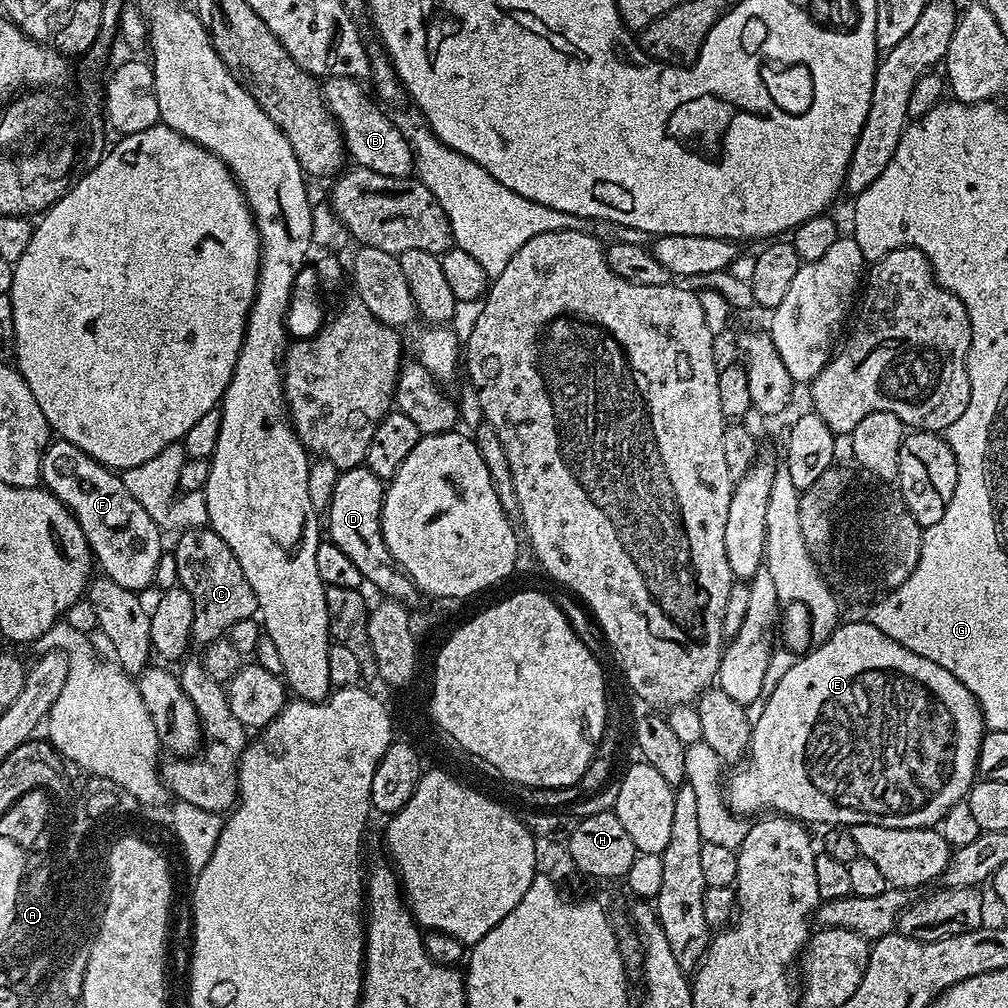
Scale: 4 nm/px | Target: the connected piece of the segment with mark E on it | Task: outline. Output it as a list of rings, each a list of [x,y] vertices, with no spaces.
[[[857,618],[853,624],[841,623],[833,630],[826,643],[815,645],[797,658],[794,666],[790,666],[790,671],[783,676],[782,682],[778,682],[778,690],[774,690],[774,694],[767,696],[763,702],[764,709],[752,724],[746,759],[736,768],[741,767],[733,774],[732,781],[727,781],[726,784],[726,803],[741,817],[751,817],[751,812],[763,813],[771,810],[781,816],[791,816],[793,820],[808,826],[877,824],[891,828],[930,828],[939,825],[950,806],[961,803],[967,797],[977,779],[978,750],[982,746],[986,725],[984,713],[981,712],[980,703],[974,698],[974,694],[970,694],[970,690],[966,690],[966,686],[962,686],[962,682],[958,682],[958,678],[950,674],[950,670],[942,670],[938,662],[930,662],[930,658],[914,654],[914,650],[894,642],[894,638],[882,634],[882,630],[863,618]]]

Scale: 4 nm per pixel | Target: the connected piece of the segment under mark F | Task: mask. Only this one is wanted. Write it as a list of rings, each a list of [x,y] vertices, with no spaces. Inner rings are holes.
[[[56,438],[42,454],[40,478],[43,487],[72,511],[103,575],[137,594],[143,593],[143,588],[153,587],[162,551],[162,532],[150,514],[131,497],[130,491],[113,469],[105,468],[78,450],[78,446]]]

